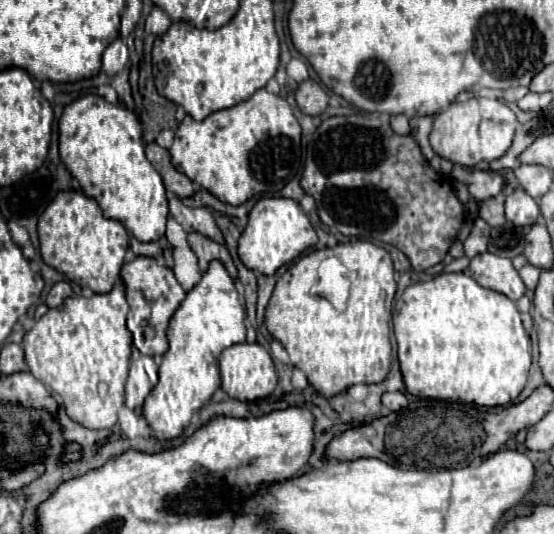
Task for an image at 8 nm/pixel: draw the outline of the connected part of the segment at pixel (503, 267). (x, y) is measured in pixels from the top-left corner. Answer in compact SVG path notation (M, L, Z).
M483 252L471 258L471 276L485 288L505 294L511 300L519 300L525 294L525 284L509 258Z

